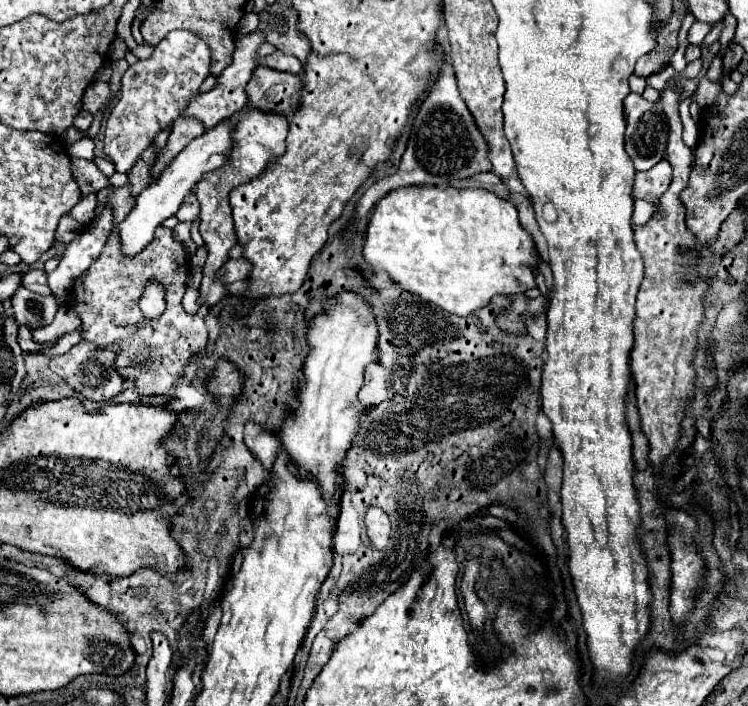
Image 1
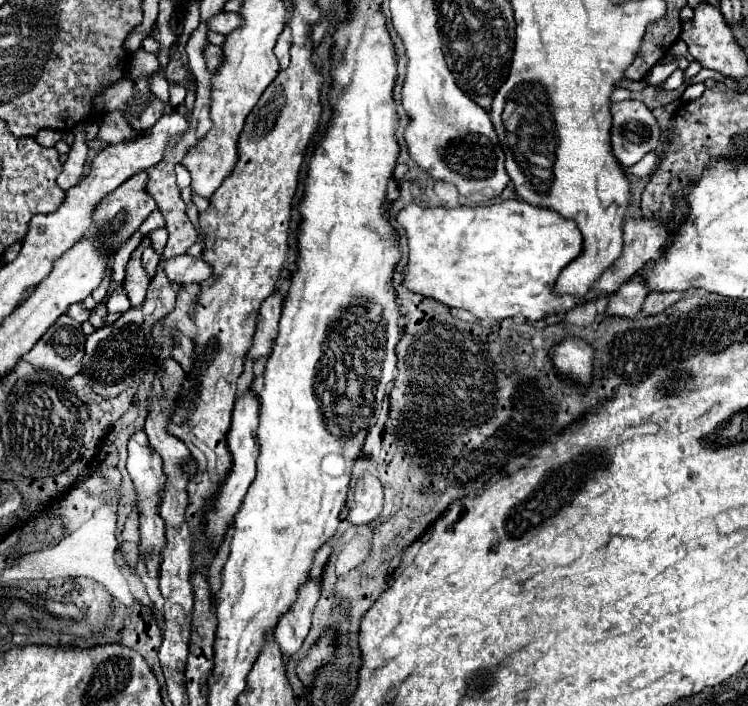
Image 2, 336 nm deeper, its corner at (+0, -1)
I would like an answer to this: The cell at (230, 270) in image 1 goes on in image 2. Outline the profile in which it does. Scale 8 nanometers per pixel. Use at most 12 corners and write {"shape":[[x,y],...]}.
{"shape":[[183,254],[163,262],[175,284],[199,284],[213,270],[201,258]]}

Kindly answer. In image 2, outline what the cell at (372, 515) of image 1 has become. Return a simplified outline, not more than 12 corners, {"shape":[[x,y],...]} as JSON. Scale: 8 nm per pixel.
{"shape":[[371,474],[357,480],[347,520],[369,524],[381,514],[383,488]]}

